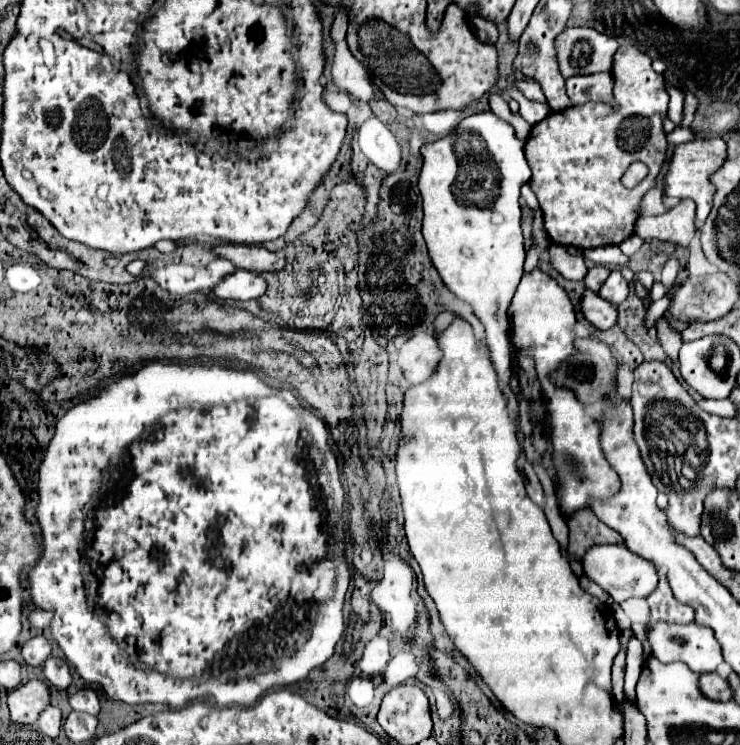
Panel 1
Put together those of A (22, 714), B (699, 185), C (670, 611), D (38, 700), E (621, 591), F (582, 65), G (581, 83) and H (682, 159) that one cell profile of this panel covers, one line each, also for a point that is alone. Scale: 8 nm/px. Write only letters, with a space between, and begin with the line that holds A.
A D
B H
C
E
F
G

